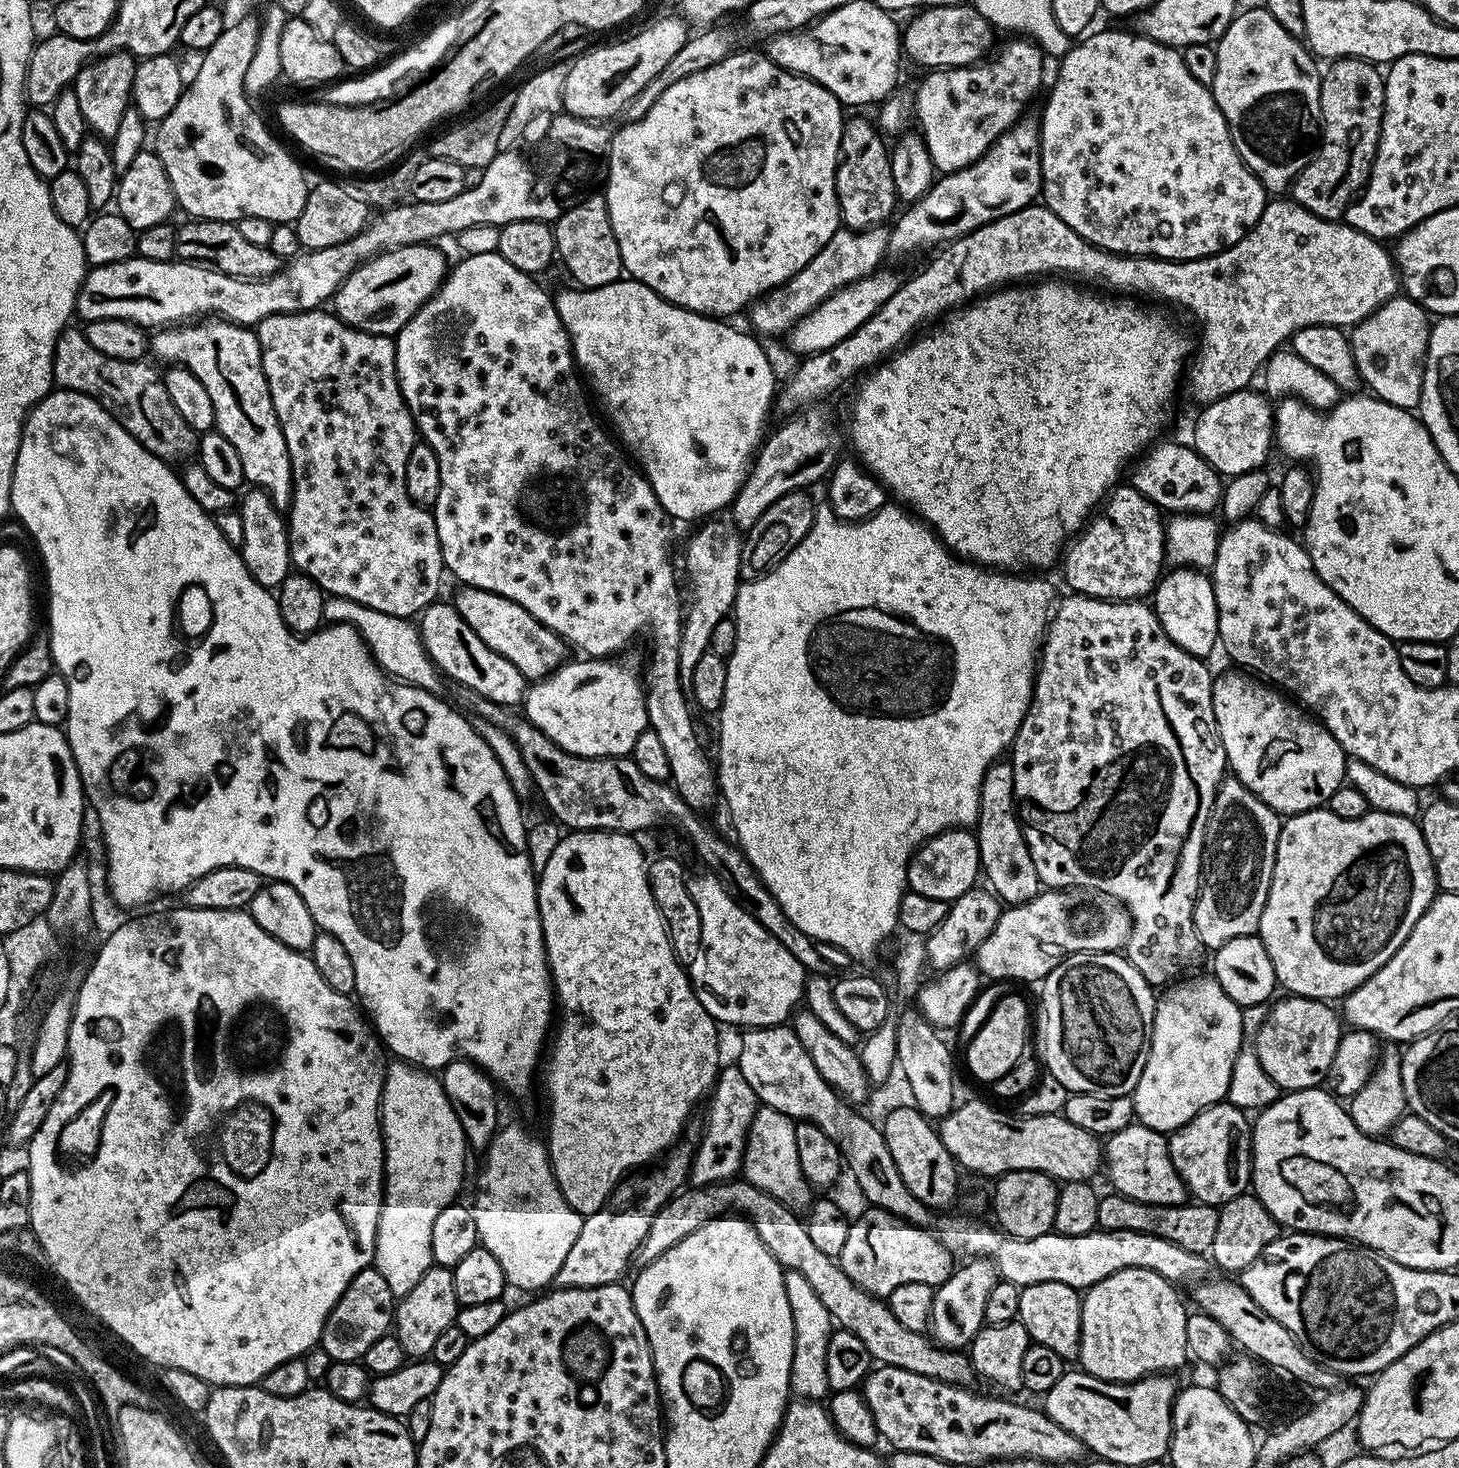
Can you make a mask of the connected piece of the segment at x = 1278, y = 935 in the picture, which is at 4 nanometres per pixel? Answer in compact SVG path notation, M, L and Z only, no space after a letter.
M1324 806L1287 817L1280 825L1274 874L1258 933L1270 954L1277 985L1293 996L1339 1001L1394 958L1437 895L1430 850L1415 819L1369 810L1362 818L1347 820Z

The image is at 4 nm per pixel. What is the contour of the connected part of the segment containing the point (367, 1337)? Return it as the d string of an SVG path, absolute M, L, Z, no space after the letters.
M374 1266L362 1269L346 1286L342 1298L330 1310L326 1318L326 1326L320 1335L319 1347L324 1348L332 1361L341 1360L350 1362L351 1360L363 1361L366 1350L378 1342L378 1338L389 1335L394 1324L394 1297L390 1286L386 1286L386 1278L378 1274Z

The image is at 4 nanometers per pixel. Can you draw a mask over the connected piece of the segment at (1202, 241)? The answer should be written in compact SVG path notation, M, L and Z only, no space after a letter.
M1129 30L1129 32L1095 32L1093 31L1091 34L1085 35L1079 42L1073 43L1067 54L1059 61L1060 73L1057 74L1056 81L1052 84L1052 93L1049 94L1048 101L1044 104L1044 117L1039 117L1038 120L1040 125L1040 161L1042 162L1042 178L1044 179L1042 185L1043 203L1058 218L1062 218L1062 222L1066 222L1066 226L1070 226L1070 230L1074 230L1082 239L1090 241L1097 248L1104 248L1108 252L1126 256L1150 256L1158 260L1197 260L1203 256L1215 256L1217 252L1224 248L1234 246L1258 222L1266 203L1266 193L1263 186L1260 185L1260 179L1250 171L1246 166L1246 162L1238 154L1238 150L1232 141L1226 118L1222 114L1222 110L1218 110L1218 106L1214 102L1211 87L1198 82L1198 78L1194 78L1194 74L1190 74L1190 70L1186 70L1186 62L1177 49L1168 48L1165 44L1154 42L1150 38L1139 35L1132 30Z

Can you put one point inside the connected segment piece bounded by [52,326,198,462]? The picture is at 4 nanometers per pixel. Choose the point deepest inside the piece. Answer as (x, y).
(132, 392)

